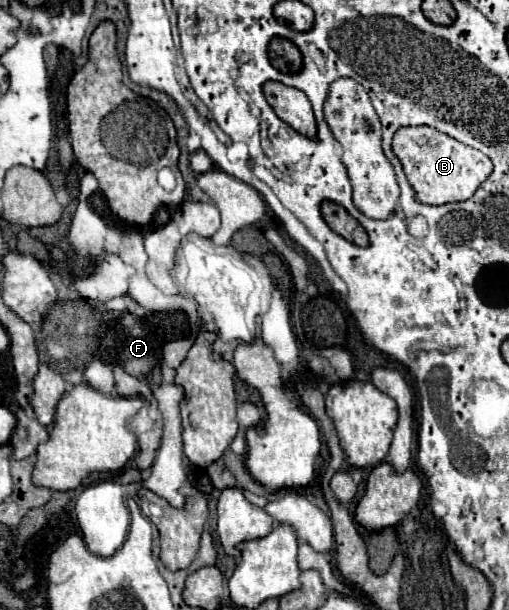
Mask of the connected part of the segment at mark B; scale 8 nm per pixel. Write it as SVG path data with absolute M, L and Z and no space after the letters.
M425 125L401 127L393 137L393 151L403 163L405 175L415 189L417 199L427 205L445 205L469 199L479 183L483 183L493 171L489 157L485 157L481 151Z

